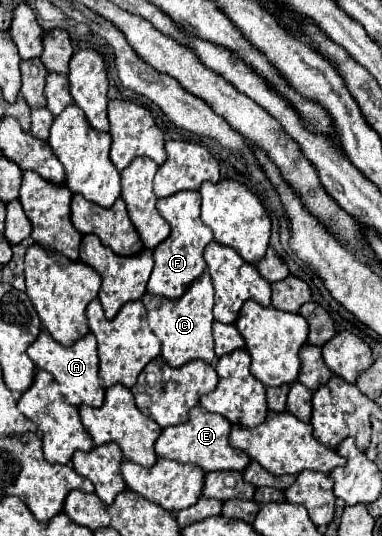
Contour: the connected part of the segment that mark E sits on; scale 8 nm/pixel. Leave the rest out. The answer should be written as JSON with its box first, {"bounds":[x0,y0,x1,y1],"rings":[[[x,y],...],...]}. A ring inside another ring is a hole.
{"bounds":[155,405,249,471],"rings":[[[195,405],[189,413],[187,423],[165,427],[161,437],[155,443],[155,451],[161,459],[173,459],[179,463],[193,463],[205,471],[215,471],[215,467],[231,467],[229,471],[243,471],[249,465],[249,455],[241,449],[233,449],[229,445],[229,421],[223,415],[211,413],[201,405]]]}

